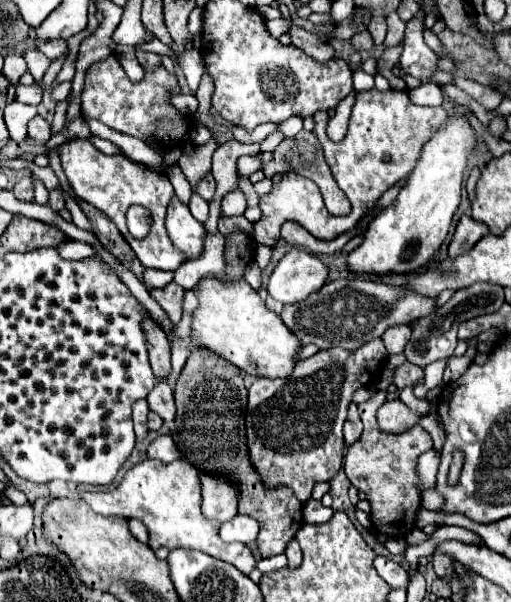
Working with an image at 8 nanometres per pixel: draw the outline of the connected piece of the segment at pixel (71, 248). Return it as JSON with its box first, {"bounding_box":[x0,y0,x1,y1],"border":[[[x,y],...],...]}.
{"bounding_box":[57,240,95,260],"border":[[[69,240],[67,244],[63,244],[61,248],[57,248],[65,258],[71,258],[71,260],[77,260],[77,258],[87,258],[87,256],[93,256],[95,254],[95,248],[91,244],[85,244],[85,242],[73,242]]]}

